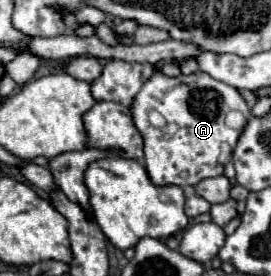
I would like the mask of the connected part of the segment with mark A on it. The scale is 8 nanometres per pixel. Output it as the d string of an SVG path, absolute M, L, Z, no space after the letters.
M155 72L131 106L133 122L145 140L145 168L151 182L157 186L195 186L205 178L221 176L223 166L231 160L237 138L243 131L225 126L225 114L229 110L249 114L249 108L237 88L217 82L209 78L209 74L201 72L179 78Z

